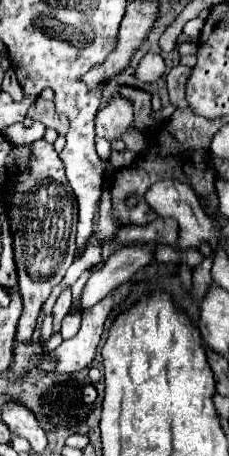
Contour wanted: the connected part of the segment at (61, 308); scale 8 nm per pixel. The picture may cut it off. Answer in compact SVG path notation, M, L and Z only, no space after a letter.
M66 289L66 291L58 297L58 301L56 301L56 305L54 305L52 335L60 333L60 323L62 323L62 319L68 315L68 309L70 309L70 299L72 299L72 291L70 291L70 289Z

